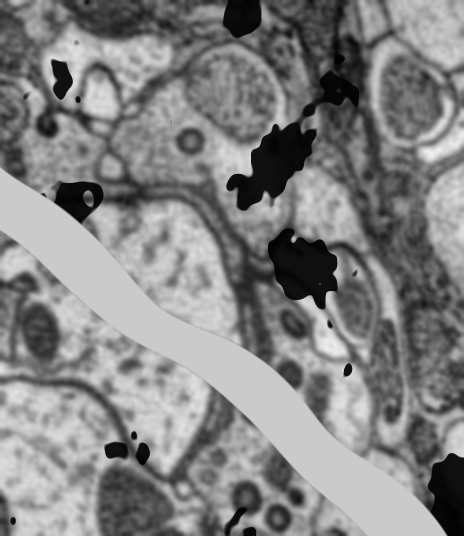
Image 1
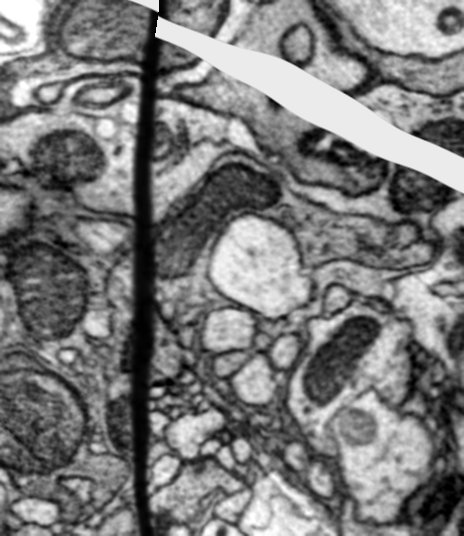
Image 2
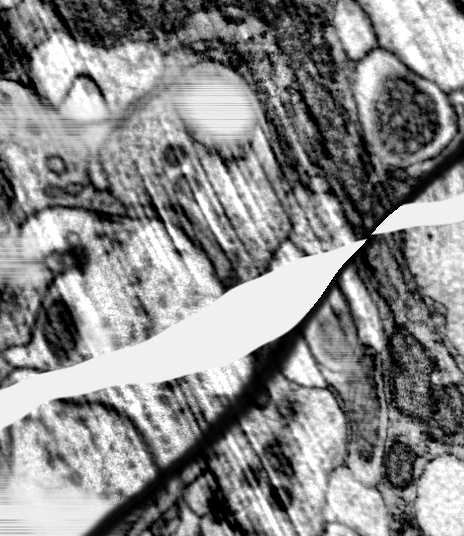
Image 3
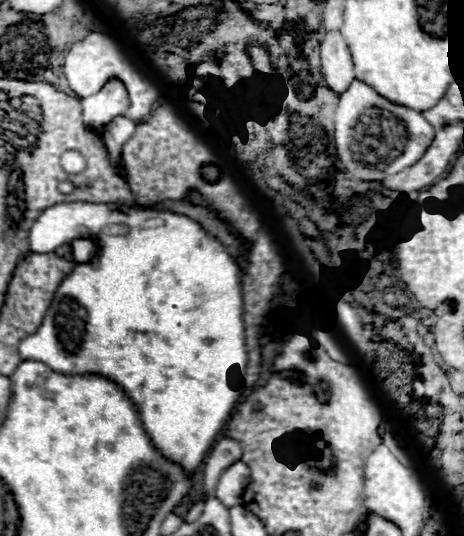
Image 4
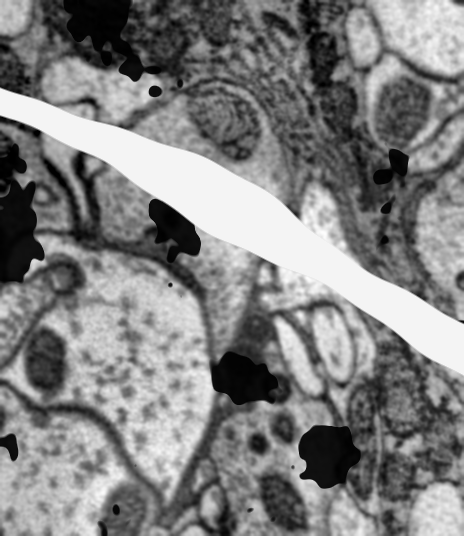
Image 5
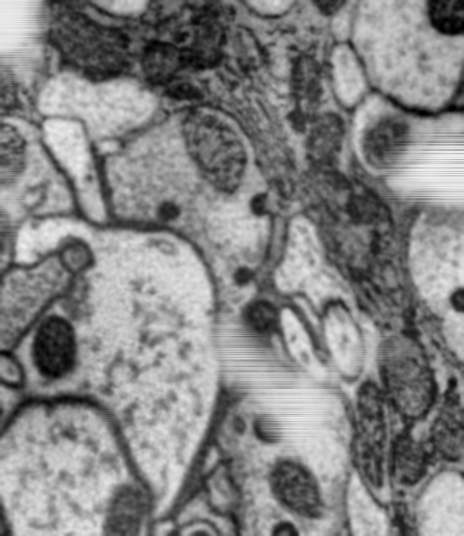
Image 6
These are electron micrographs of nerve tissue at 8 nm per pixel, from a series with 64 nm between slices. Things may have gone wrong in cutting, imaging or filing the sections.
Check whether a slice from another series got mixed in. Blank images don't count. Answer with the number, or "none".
2

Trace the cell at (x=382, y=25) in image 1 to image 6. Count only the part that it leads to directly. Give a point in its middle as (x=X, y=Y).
(x=350, y=80)

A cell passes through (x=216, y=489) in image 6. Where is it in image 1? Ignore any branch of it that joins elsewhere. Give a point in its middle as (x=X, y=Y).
(x=76, y=492)

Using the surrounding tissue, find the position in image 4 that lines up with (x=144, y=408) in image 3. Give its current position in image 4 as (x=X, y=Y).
(x=133, y=366)

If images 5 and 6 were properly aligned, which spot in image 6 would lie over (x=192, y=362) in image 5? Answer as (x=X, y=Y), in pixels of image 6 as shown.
(x=201, y=344)

